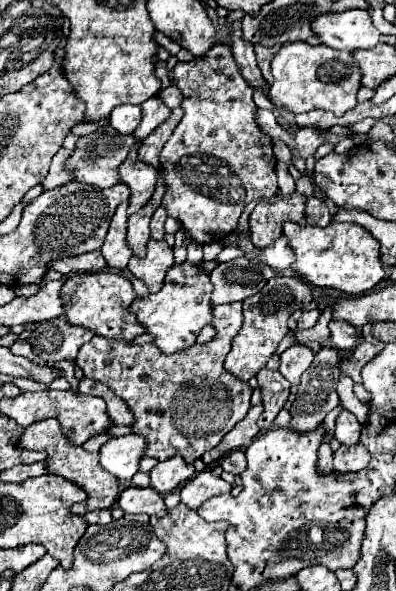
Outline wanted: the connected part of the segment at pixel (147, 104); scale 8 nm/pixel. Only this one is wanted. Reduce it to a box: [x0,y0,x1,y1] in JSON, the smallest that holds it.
[134,97,172,139]

